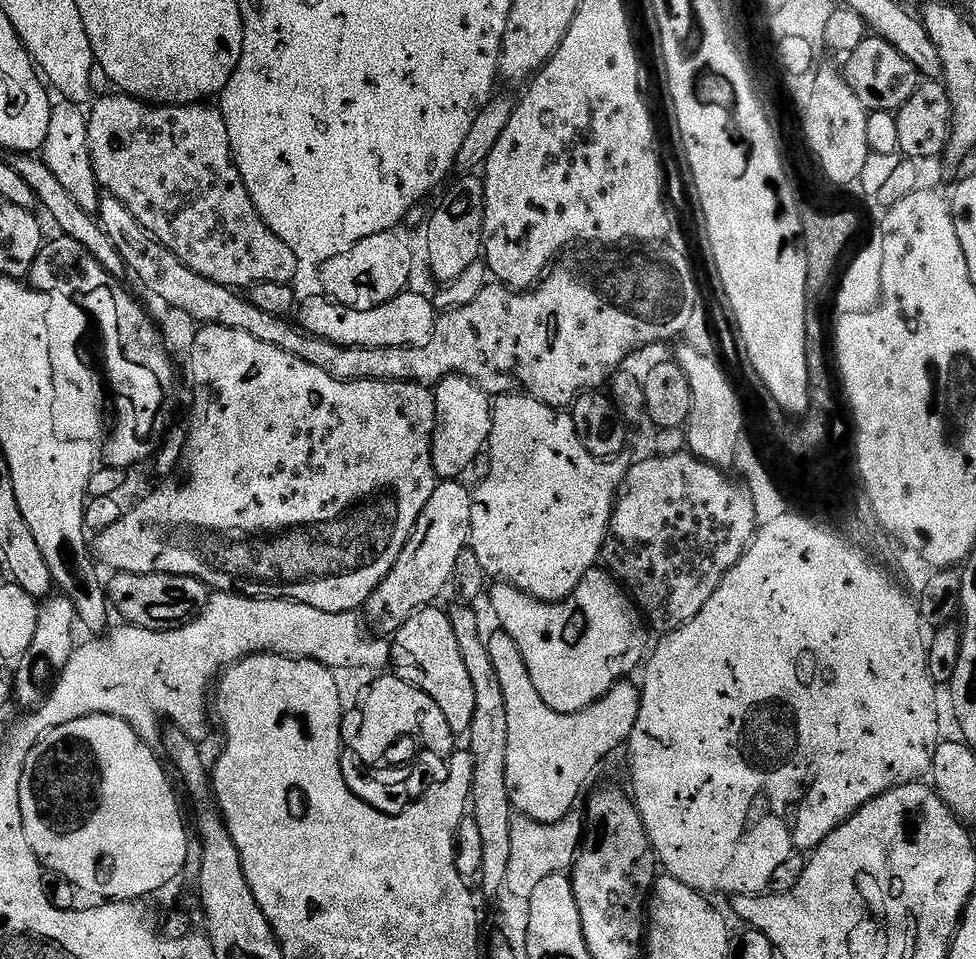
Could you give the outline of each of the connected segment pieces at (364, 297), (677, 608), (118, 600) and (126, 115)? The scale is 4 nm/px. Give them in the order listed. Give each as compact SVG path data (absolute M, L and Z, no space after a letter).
M393 230L362 238L346 254L330 258L319 269L323 291L337 304L354 310L370 310L401 296L412 280L412 248Z
M684 450L672 456L652 454L649 460L640 460L629 467L612 512L602 560L607 571L632 597L653 633L667 634L690 622L710 602L724 575L743 560L756 534L756 504L747 487L743 483L735 484L728 475L725 469Z
M117 572L107 581L106 591L111 607L120 614L120 620L126 624L133 624L139 628L149 628L155 632L166 628L181 628L192 620L199 618L206 610L210 588L196 577L175 576L169 572L155 572L154 574L130 574Z
M109 94L95 102L87 118L96 182L107 195L118 198L154 239L164 243L194 274L233 290L248 290L253 284L266 282L295 281L301 262L294 250L262 222L262 214L258 214L232 157L230 134L219 107L211 108L208 102L157 106L127 94Z

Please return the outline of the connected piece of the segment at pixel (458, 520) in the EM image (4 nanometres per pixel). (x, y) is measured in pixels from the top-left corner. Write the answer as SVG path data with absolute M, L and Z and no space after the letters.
M440 480L434 494L426 502L398 562L382 578L382 582L370 594L362 612L373 633L381 637L391 637L407 620L421 608L435 605L444 592L444 587L453 583L454 566L458 554L469 547L472 535L473 493L467 483L455 480Z

